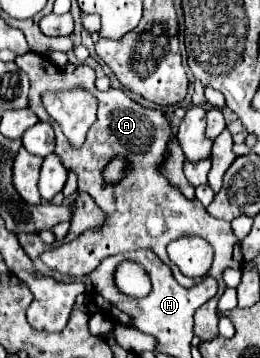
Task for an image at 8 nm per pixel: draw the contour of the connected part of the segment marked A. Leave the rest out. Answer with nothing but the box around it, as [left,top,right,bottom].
[16,52,244,340]

